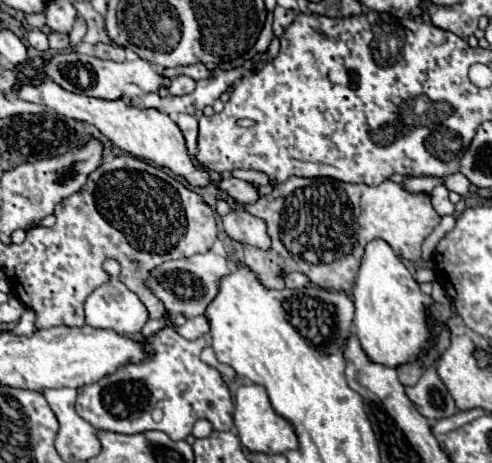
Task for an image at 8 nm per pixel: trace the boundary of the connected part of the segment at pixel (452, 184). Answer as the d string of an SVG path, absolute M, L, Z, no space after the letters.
M453 173L453 175L447 175L445 177L445 187L449 191L455 191L459 195L465 195L469 191L469 179L463 175L463 173Z

